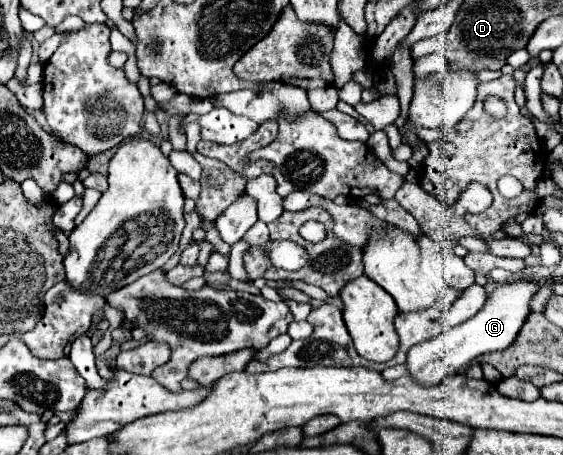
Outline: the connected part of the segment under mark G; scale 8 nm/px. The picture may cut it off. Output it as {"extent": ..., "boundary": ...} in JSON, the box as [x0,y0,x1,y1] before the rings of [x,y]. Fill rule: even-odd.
{"extent":[406,278,538,386],"boundary":[[[526,278],[512,284],[498,286],[488,296],[484,308],[476,316],[410,348],[406,358],[406,368],[410,378],[414,378],[422,386],[434,386],[434,384],[440,384],[446,376],[456,374],[462,366],[468,366],[476,356],[510,346],[520,326],[524,324],[526,316],[530,314],[528,304],[530,304],[530,298],[536,294],[536,290],[538,290],[538,284]]]}

